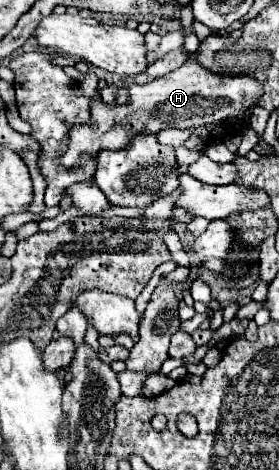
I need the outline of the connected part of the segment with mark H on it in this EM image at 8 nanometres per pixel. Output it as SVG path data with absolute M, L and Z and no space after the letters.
M194 55L180 69L164 75L162 79L156 79L156 81L152 81L148 85L132 85L128 89L132 103L128 103L128 105L108 105L108 103L104 103L98 89L99 79L92 71L88 72L83 74L84 79L79 85L85 96L96 97L96 99L92 101L90 106L90 125L76 125L70 131L68 151L60 157L60 163L66 169L78 165L82 153L90 153L92 157L96 157L102 149L112 149L112 151L124 149L132 141L134 133L158 133L162 129L174 129L174 127L176 129L202 127L202 125L216 123L216 121L232 121L232 123L236 123L236 121L240 121L244 117L244 113L246 113L248 107L252 107L252 105L256 105L260 101L260 95L262 95L262 85L258 85L258 81L254 81L254 77L210 73L208 69L202 69L202 65L196 63L196 57Z

